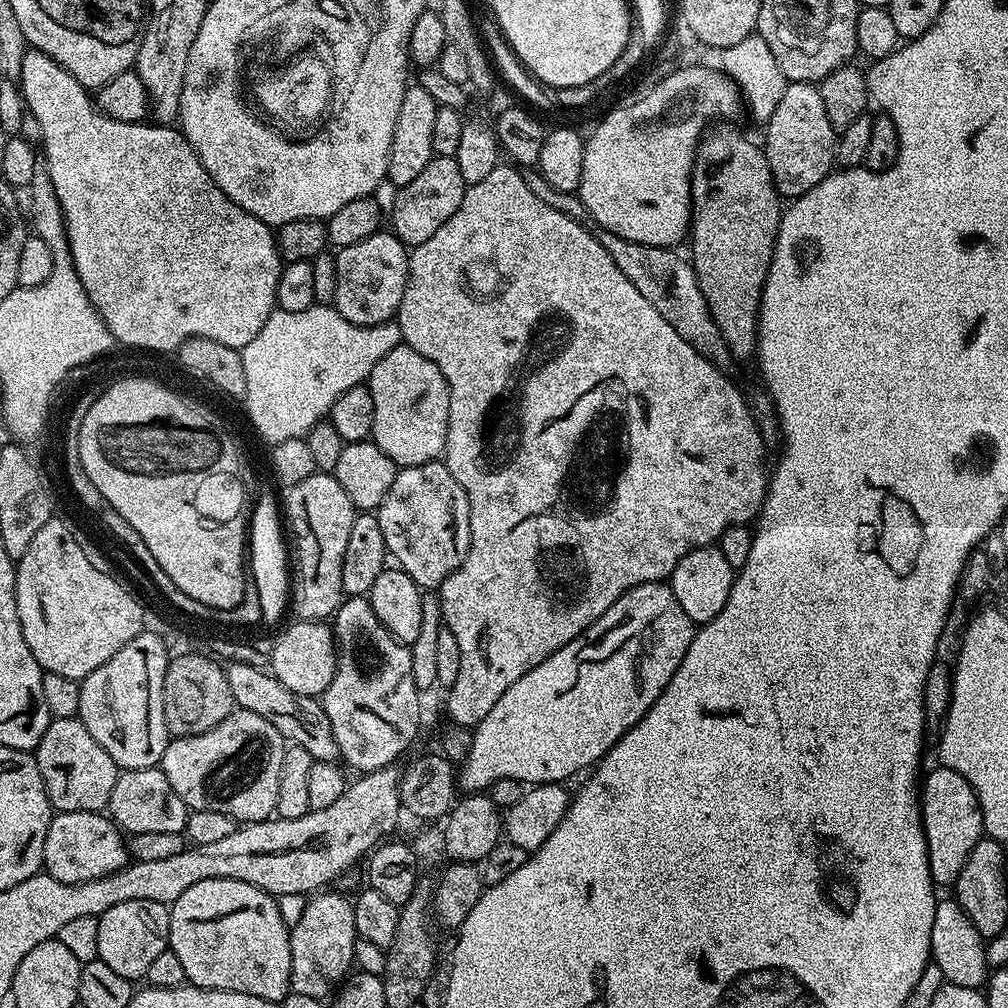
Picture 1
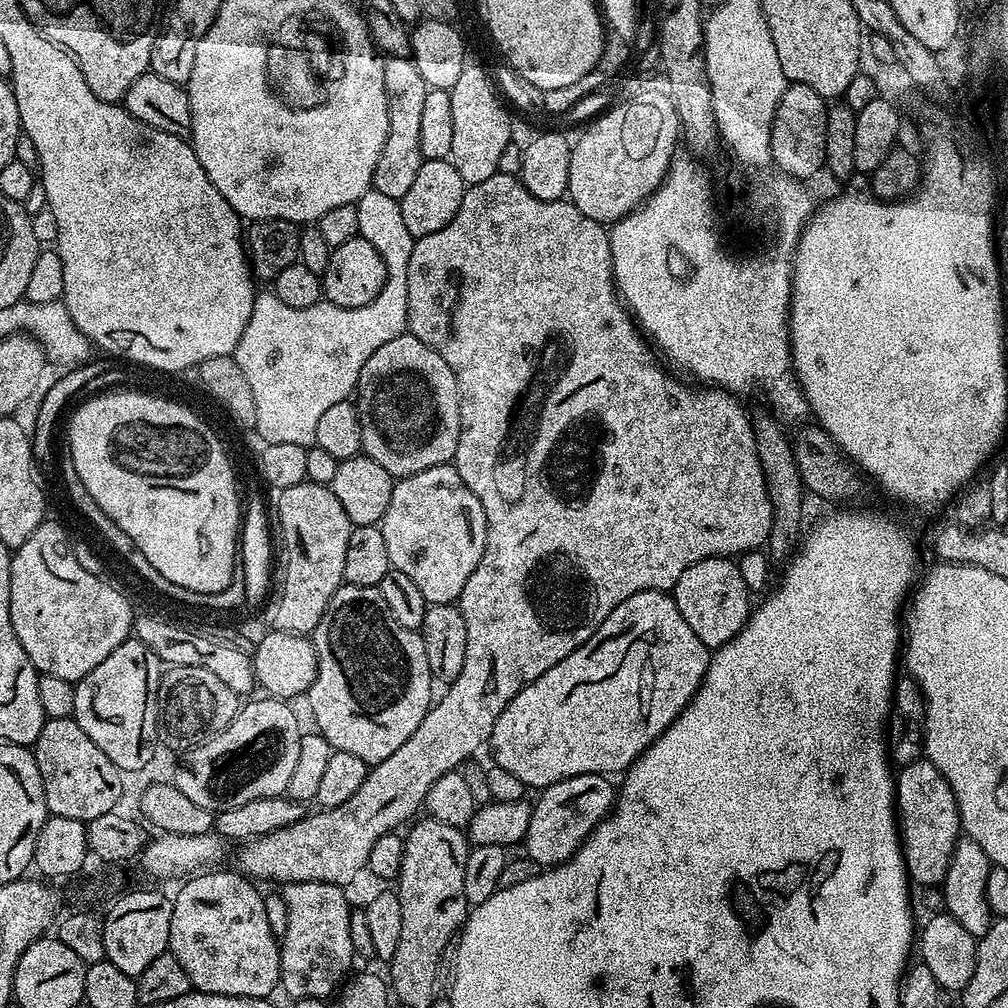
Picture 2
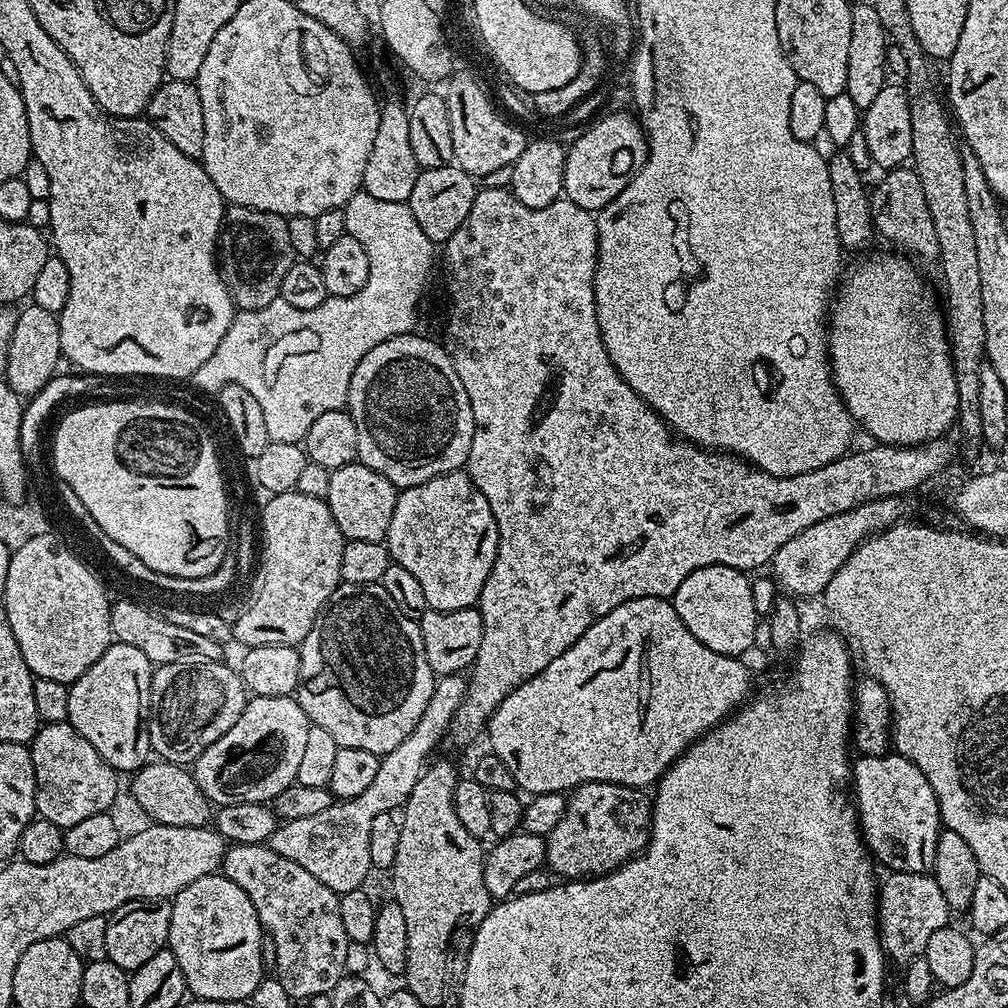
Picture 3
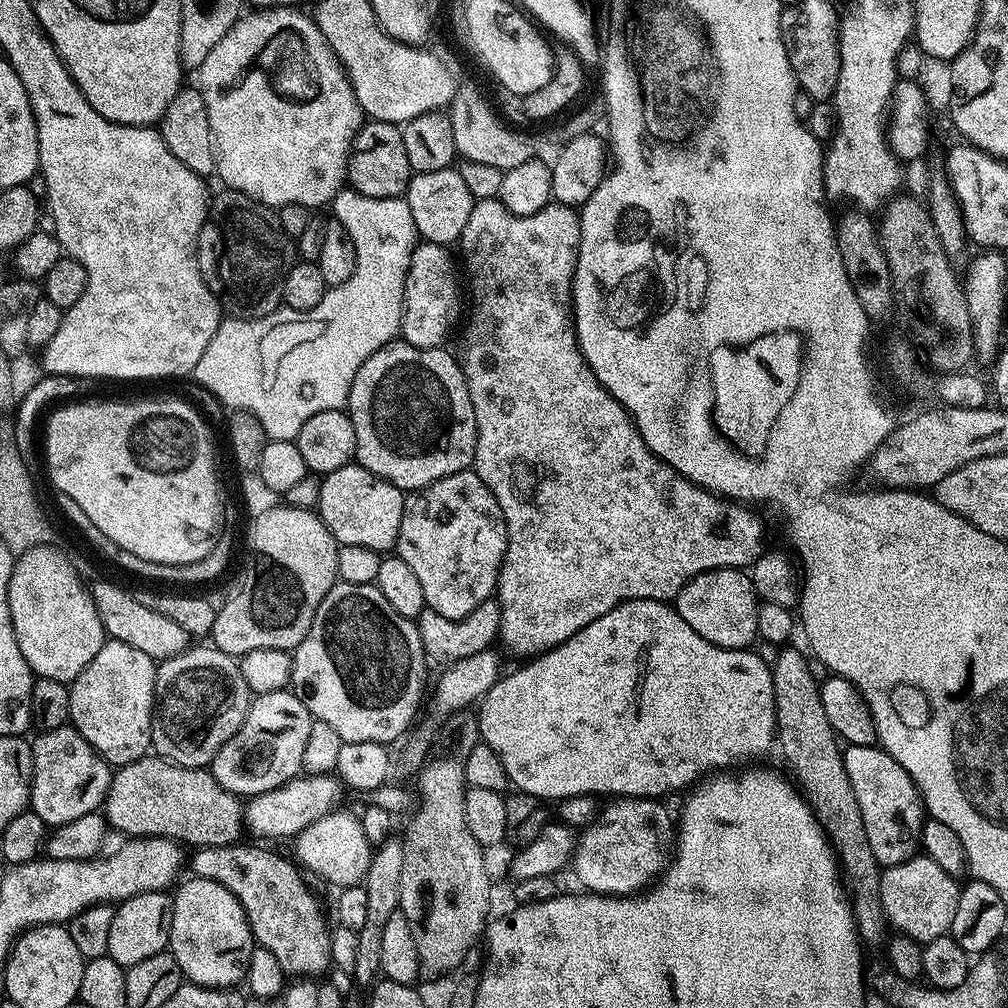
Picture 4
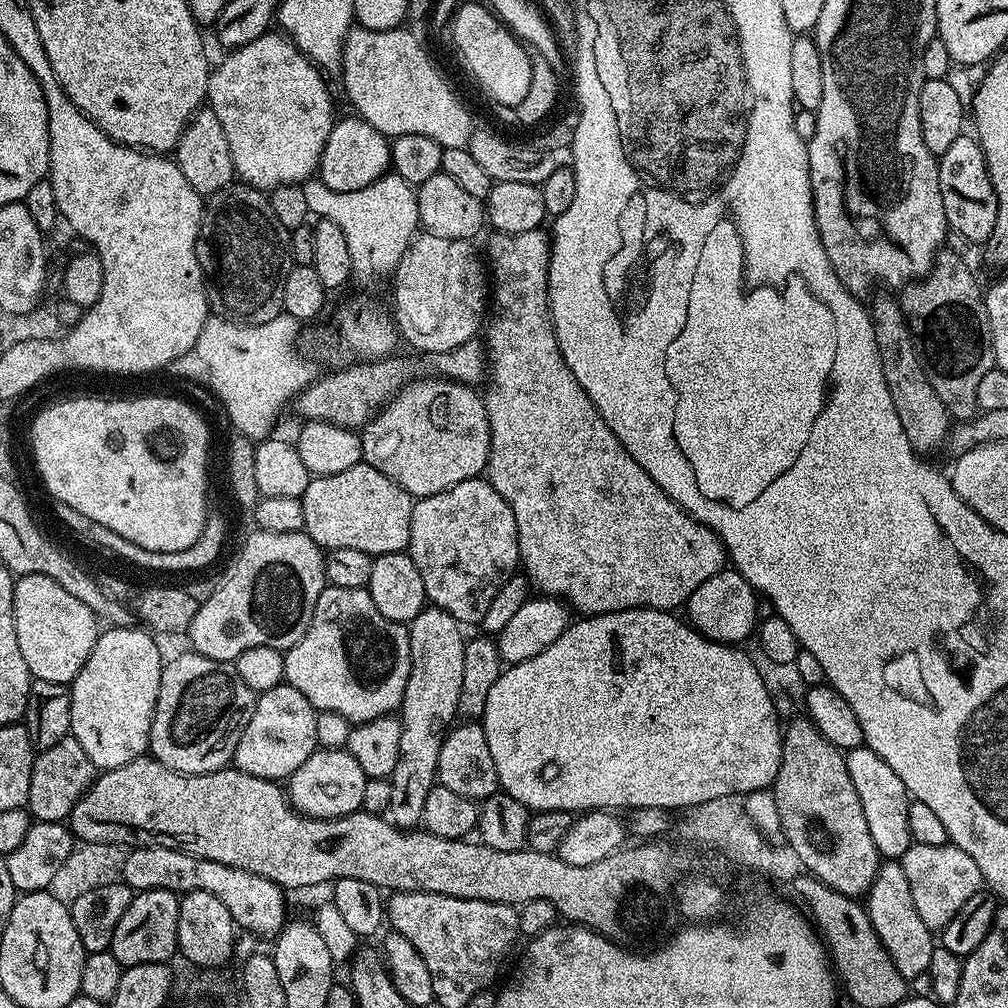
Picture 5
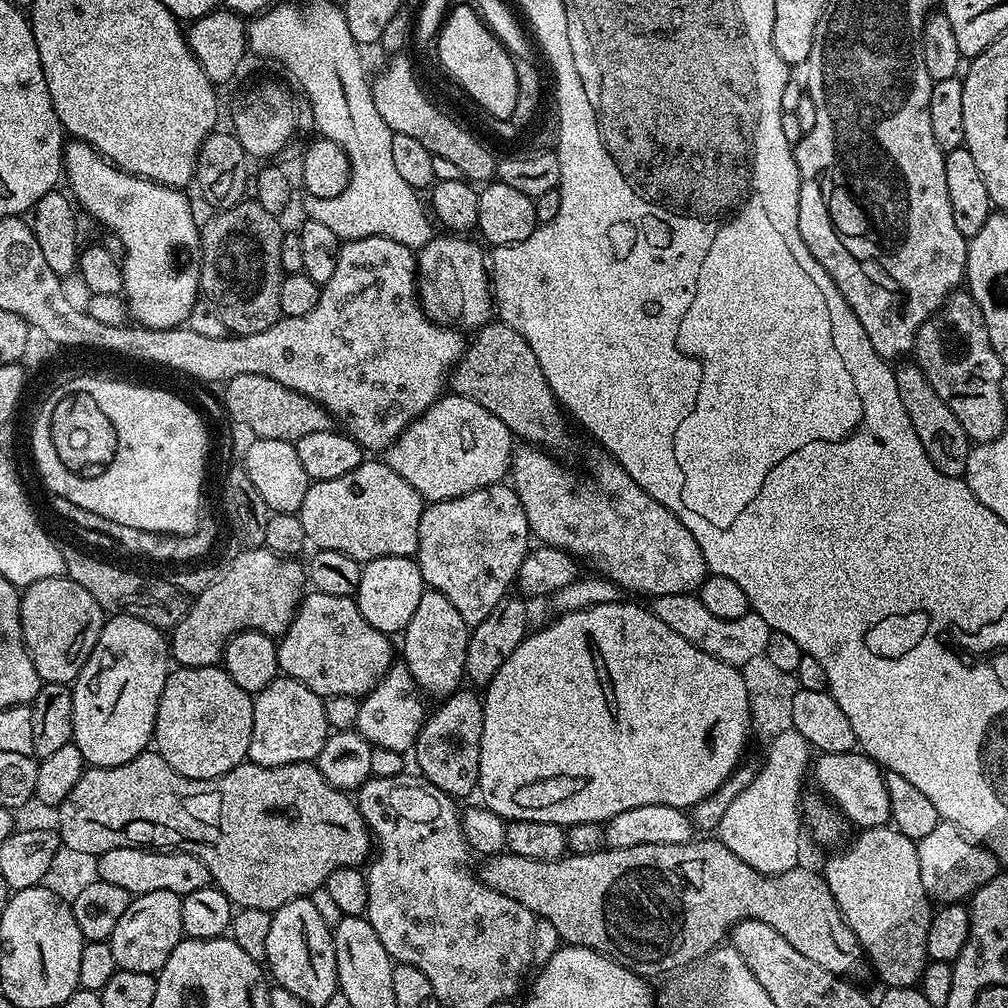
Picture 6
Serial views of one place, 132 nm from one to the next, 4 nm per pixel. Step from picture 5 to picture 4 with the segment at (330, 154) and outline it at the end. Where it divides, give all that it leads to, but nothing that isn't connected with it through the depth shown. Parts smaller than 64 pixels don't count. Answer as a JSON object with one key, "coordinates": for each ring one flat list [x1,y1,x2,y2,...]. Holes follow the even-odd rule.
{"coordinates":[[381,120,361,124,358,134,352,139,352,150,348,153,346,180,351,191,361,192,370,198,403,197,413,175,410,158,406,158,406,142,402,142,402,131,397,125]]}

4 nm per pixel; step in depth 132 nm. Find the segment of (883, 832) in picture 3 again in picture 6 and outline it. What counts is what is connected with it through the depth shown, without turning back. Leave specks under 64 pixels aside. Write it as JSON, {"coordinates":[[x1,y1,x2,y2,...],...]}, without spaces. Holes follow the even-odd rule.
{"coordinates":[[853,750,817,755,810,776,816,779,818,784,816,786,847,817,849,825,863,830,888,824,892,819,890,794,886,790,884,773,885,769,881,768,876,761,859,750]]}

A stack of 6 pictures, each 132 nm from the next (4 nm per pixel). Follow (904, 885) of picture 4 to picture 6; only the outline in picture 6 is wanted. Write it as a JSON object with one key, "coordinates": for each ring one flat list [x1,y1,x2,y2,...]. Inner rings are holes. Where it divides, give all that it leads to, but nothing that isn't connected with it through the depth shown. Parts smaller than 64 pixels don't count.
{"coordinates":[[941,821,932,833,917,841,919,869,923,888,935,903,959,903,990,882,1000,871,996,855,984,845,965,836,960,828,948,821]]}

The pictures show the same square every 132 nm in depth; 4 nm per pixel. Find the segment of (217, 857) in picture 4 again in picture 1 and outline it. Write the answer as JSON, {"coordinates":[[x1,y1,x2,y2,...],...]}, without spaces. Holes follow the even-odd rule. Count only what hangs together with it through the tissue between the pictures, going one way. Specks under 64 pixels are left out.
{"coordinates":[[332,890,313,895,304,905,302,918,298,918,298,922,290,928,291,991,310,994,310,998,319,1000,331,997,341,981,349,975,358,939,354,926,353,901,328,891]]}

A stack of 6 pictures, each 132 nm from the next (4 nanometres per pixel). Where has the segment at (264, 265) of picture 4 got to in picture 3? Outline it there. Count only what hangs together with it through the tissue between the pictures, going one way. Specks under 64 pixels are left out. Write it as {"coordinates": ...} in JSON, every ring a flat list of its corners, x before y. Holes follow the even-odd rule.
{"coordinates":[[228,204,225,207,224,225,220,228,218,241,218,267,233,305,239,311,262,310,262,306,270,306,270,302,279,300,282,278,286,278,286,270,290,270,290,266,295,264,297,259,294,246,290,246,290,230,285,217,270,214,266,210,254,210,250,206]]}

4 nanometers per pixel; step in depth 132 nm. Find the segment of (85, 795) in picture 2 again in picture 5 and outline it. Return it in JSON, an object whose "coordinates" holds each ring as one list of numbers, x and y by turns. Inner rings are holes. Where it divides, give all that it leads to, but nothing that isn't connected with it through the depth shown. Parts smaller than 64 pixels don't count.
{"coordinates":[[67,736,58,746,43,749,32,761,30,774,30,794,26,805,29,813,37,821,64,822,71,817,74,806,88,792,88,787,96,779,98,770,90,762,86,750,82,750,75,738]]}

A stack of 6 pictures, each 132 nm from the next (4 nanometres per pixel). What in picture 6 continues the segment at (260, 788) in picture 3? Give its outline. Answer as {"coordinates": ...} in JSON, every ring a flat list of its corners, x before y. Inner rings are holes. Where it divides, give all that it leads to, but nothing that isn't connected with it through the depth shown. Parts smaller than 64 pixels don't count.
{"coordinates":[[277,678,269,682,265,688,255,693,252,701,254,710,254,722,250,734,250,750,248,760,262,766,282,766,283,764,297,764,303,760,315,761,322,746,328,741,330,729,326,722,326,710,324,700,314,690,307,688,302,682]]}

